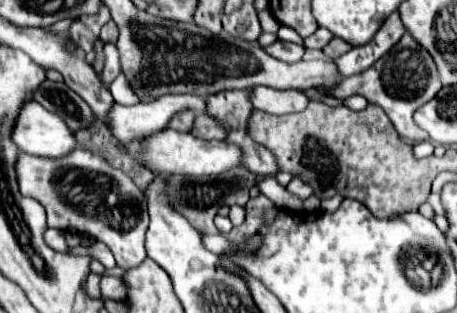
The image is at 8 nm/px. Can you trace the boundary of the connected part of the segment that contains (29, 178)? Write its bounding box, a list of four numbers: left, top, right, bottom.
[18,149,148,271]

